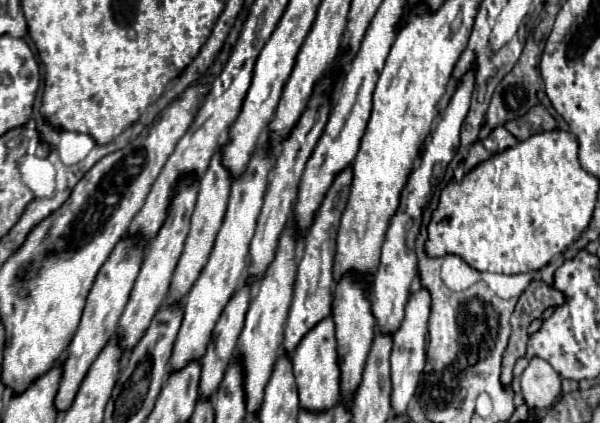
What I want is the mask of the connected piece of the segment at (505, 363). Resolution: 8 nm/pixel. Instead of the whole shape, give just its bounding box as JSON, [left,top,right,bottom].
[500,280,564,388]

